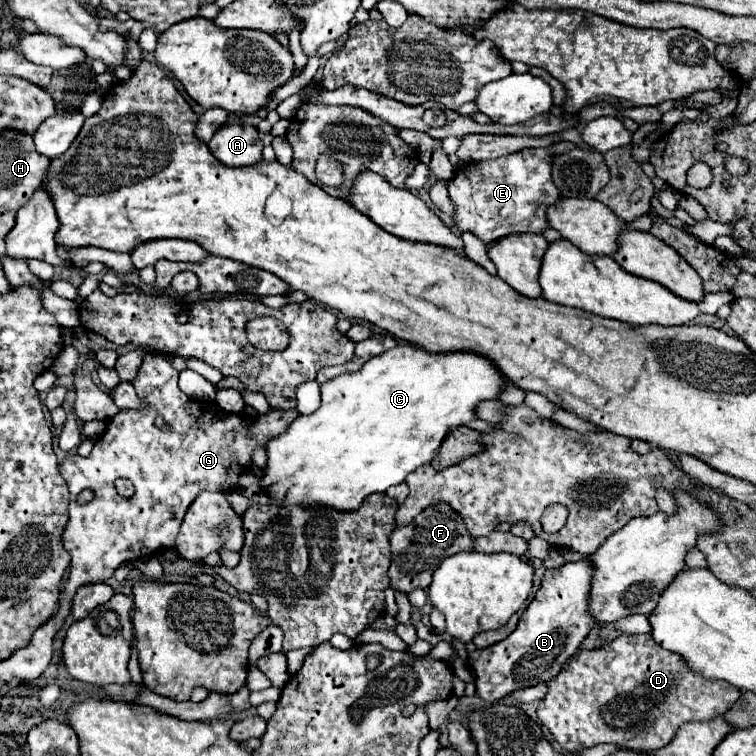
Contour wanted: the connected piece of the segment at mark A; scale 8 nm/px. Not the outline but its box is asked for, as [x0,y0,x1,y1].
[207,120,263,166]

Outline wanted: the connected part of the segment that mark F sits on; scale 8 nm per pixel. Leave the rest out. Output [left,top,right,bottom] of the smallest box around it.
[389,504,473,594]

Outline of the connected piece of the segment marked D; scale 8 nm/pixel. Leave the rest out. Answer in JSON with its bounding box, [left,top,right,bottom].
[537,634,741,754]

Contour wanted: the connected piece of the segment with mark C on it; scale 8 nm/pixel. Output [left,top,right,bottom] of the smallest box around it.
[259,344,505,510]

